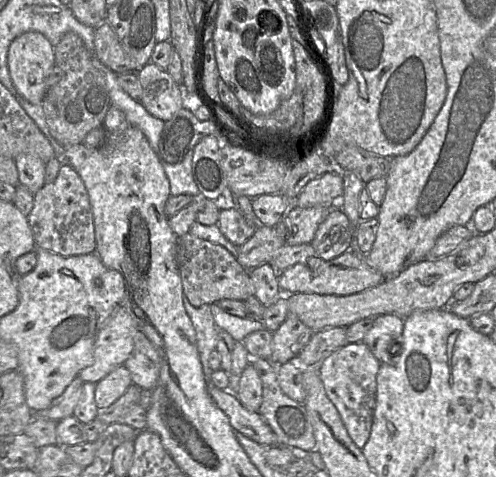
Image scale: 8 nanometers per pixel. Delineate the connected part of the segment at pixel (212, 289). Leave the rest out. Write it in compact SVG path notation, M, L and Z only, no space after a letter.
M190 232L177 237L176 260L182 280L183 293L189 302L200 307L220 299L246 300L254 295L249 270L244 269L225 247L194 236Z

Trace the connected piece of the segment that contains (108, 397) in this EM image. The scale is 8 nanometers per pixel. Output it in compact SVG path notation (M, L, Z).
M120 365L95 383L95 403L98 408L106 408L123 395L132 384L129 370Z

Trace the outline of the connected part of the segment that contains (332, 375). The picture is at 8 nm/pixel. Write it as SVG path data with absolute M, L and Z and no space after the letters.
M364 342L348 343L325 358L319 375L329 400L338 410L353 443L360 449L369 439L376 405L380 362Z

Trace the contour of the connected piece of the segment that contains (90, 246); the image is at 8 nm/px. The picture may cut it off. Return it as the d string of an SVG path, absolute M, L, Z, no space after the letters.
M62 164L56 180L45 183L34 194L34 206L27 216L36 248L62 256L95 253L96 238L88 191L80 175L69 165Z

